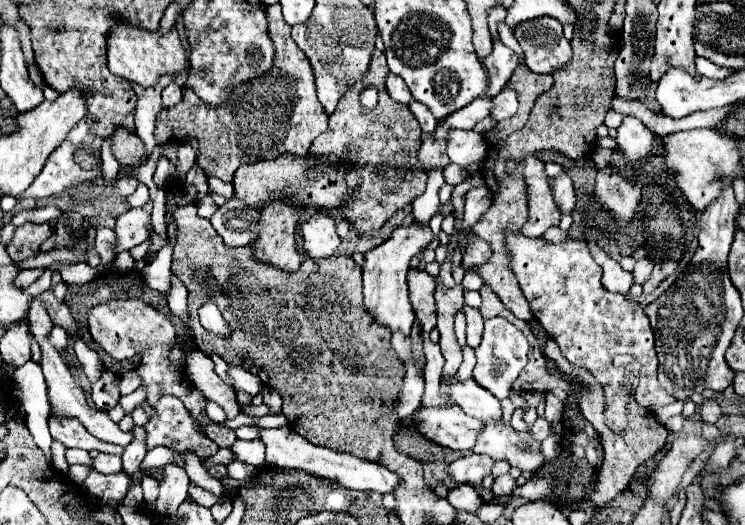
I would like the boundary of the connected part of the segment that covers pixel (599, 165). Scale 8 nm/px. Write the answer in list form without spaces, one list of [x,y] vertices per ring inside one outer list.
[[[597,146],[597,148],[595,148],[595,152],[591,154],[591,160],[593,160],[595,168],[597,168],[597,170],[603,170],[603,168],[605,168],[605,164],[609,164],[611,154],[613,154],[613,150],[611,150],[611,148],[601,148],[601,146]]]

